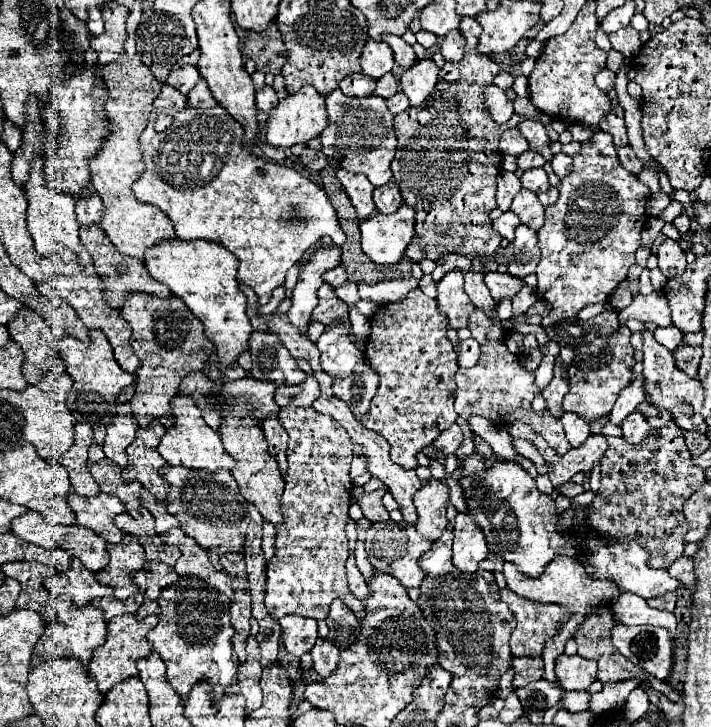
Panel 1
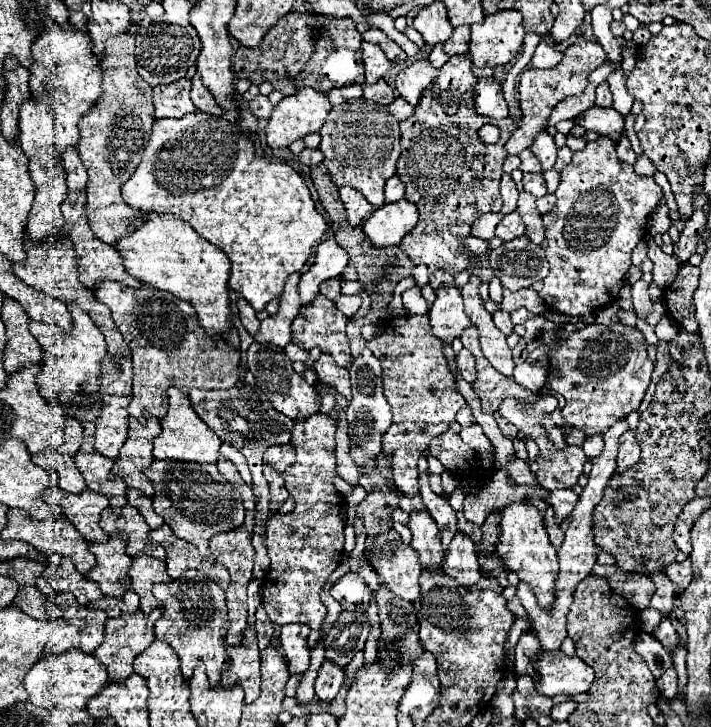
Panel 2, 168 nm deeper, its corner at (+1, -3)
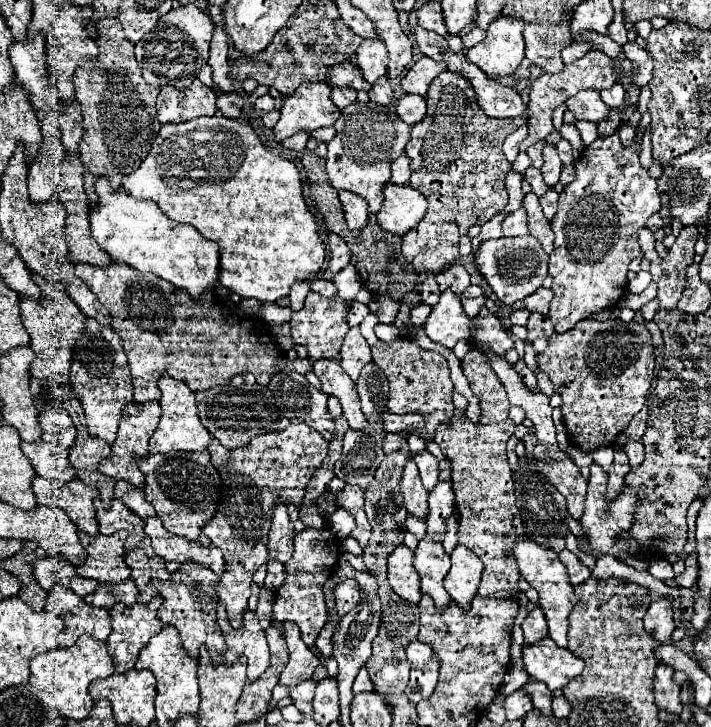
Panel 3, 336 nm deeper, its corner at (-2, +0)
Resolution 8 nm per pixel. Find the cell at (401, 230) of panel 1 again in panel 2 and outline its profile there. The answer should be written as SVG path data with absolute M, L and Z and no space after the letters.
M400 199L396 203L388 203L376 209L366 219L362 229L374 247L390 247L400 245L404 235L410 233L416 223L418 223L416 205L406 199Z

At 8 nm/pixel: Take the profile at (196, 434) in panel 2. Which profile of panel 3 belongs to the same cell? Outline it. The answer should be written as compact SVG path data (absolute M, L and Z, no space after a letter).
M163 374L163 378L159 378L157 386L163 394L161 400L159 400L161 402L161 420L159 420L157 430L151 434L149 452L157 454L157 452L173 452L173 450L183 450L183 452L203 452L203 450L207 450L211 434L199 422L195 394L187 388L185 382L171 380L167 374Z

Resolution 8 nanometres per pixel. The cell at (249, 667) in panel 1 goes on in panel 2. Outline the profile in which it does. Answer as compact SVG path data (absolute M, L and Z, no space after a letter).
M254 627L244 629L244 639L240 647L228 647L230 671L224 673L222 685L240 685L246 693L246 703L250 705L260 697L260 651L256 643Z

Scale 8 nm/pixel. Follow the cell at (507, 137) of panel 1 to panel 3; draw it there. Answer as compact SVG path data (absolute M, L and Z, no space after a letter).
M589 52L589 54L585 54L583 58L575 60L573 64L565 64L563 72L559 72L559 74L543 74L543 76L539 76L539 78L533 82L533 88L531 88L531 94L529 94L529 96L531 96L531 100L529 100L529 104L527 104L529 134L527 134L527 138L521 142L521 152L527 152L529 146L533 146L533 144L539 142L539 140L545 140L545 136L553 132L551 116L553 116L553 110L555 110L561 102L565 102L567 98L575 96L575 94L581 92L581 90L587 90L587 88L605 90L605 88L611 88L615 82L617 82L617 76L615 76L611 58L607 58L607 54L603 54L603 52Z

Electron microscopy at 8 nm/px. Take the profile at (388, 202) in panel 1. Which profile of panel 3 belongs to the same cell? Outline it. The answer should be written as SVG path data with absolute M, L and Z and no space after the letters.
M401 154L399 158L393 160L393 166L391 166L391 180L395 184L407 184L409 180L409 156L407 154Z

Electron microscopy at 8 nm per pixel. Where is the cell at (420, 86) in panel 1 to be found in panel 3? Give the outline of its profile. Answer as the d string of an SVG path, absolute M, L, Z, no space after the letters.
M423 56L413 66L409 66L405 70L405 74L401 78L401 86L403 86L405 92L425 96L431 80L437 78L445 70L447 70L447 64L445 62L435 62L433 58Z

